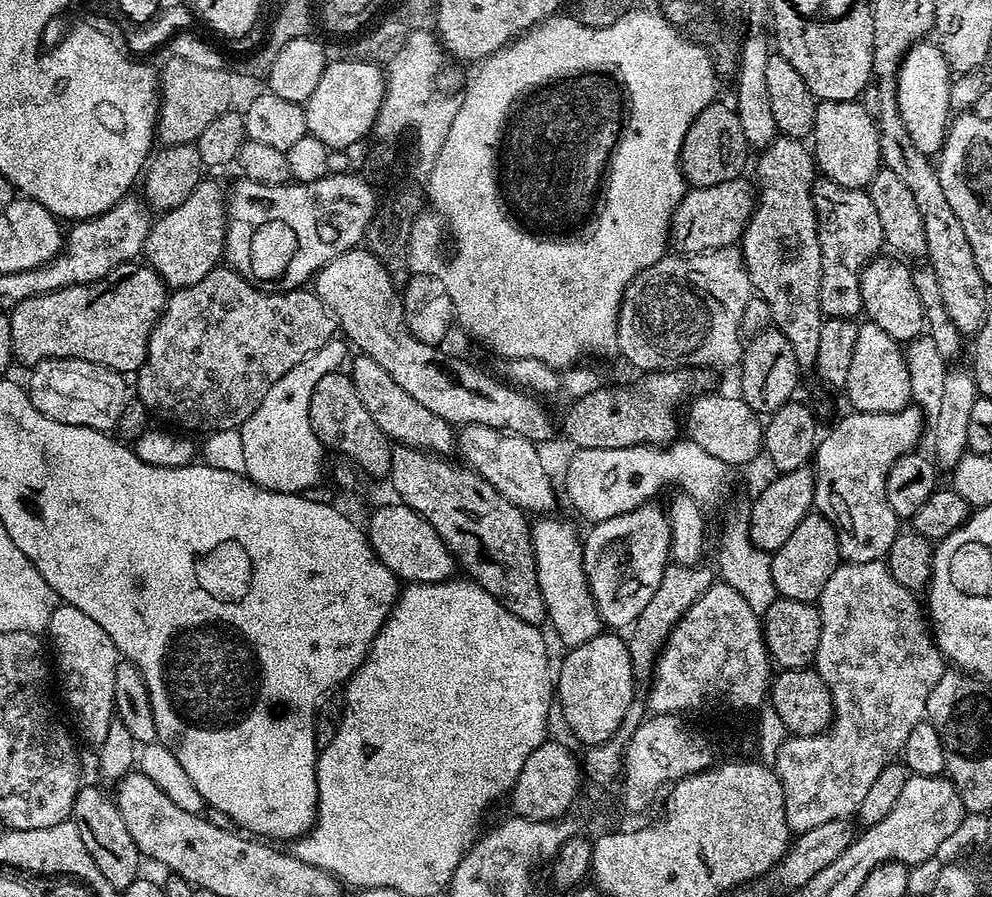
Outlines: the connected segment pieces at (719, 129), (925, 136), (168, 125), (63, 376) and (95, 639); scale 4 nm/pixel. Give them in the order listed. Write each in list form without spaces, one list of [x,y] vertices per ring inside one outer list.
[[[713,102],[704,107],[690,122],[686,138],[680,151],[680,172],[693,188],[718,186],[718,182],[739,180],[745,175],[744,167],[749,167],[750,145],[746,134],[742,134],[742,122],[738,122],[735,107]]]
[[[921,42],[912,46],[900,64],[896,89],[902,122],[906,122],[910,138],[914,138],[914,146],[929,157],[939,153],[950,123],[950,69],[935,43]]]
[[[177,34],[168,41],[164,65],[158,68],[158,119],[156,135],[161,145],[190,144],[218,118],[229,111],[232,100],[232,76],[224,60],[204,40]]]
[[[43,360],[31,365],[32,377],[26,380],[28,397],[46,418],[66,422],[66,426],[86,426],[111,433],[130,399],[130,384],[123,375],[101,364],[85,360]]]
[[[60,602],[48,623],[46,640],[50,645],[51,655],[52,652],[56,655],[54,672],[55,675],[56,672],[60,675],[60,688],[64,691],[64,700],[72,711],[73,722],[76,723],[75,735],[92,746],[106,742],[106,734],[110,734],[110,722],[116,710],[114,670],[118,663],[118,653],[114,642],[110,642],[110,634],[106,634],[106,630],[102,630],[102,626],[94,622],[94,618],[82,614],[82,610]]]

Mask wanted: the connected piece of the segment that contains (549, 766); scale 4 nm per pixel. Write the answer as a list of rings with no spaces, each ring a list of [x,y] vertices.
[[[545,742],[538,746],[538,750],[526,758],[526,766],[522,766],[522,774],[518,774],[516,785],[510,793],[511,811],[515,815],[525,816],[527,820],[561,819],[573,807],[571,804],[576,800],[576,791],[582,785],[582,764],[578,756],[566,745],[552,743]]]

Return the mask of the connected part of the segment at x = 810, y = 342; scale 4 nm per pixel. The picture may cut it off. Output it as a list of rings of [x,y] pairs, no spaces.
[[[777,138],[755,157],[756,207],[744,231],[738,247],[744,256],[744,268],[752,283],[755,295],[766,298],[770,306],[770,314],[774,327],[786,334],[786,342],[794,349],[794,358],[798,358],[801,369],[813,367],[818,358],[818,337],[822,334],[824,320],[820,311],[820,271],[822,270],[822,254],[818,242],[818,226],[812,186],[818,179],[818,169],[813,153],[801,141]]]

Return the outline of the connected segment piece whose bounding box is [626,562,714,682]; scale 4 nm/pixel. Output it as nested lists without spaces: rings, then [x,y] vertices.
[[[675,562],[669,563],[664,570],[662,582],[658,582],[658,590],[654,590],[654,598],[650,598],[650,602],[646,602],[642,614],[638,614],[635,624],[631,625],[626,639],[630,650],[632,675],[637,681],[651,681],[652,671],[656,669],[656,660],[674,626],[684,616],[684,612],[690,610],[690,606],[694,606],[694,602],[698,602],[702,598],[702,594],[706,594],[708,587],[713,584],[713,569],[711,567],[708,569],[706,565],[707,563],[704,562],[691,566]]]

